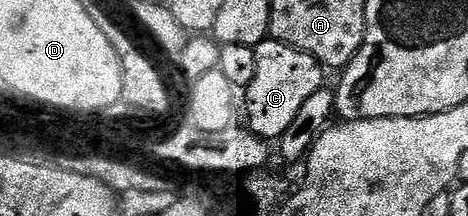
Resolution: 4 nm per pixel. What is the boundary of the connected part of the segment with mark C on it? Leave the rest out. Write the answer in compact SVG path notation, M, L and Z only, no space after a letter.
M276 39L261 40L255 48L257 57L257 74L253 81L245 88L247 95L246 126L252 134L258 135L266 141L278 141L283 138L285 129L293 125L293 117L301 113L301 105L313 97L324 86L324 68L309 53L298 51L279 43Z

